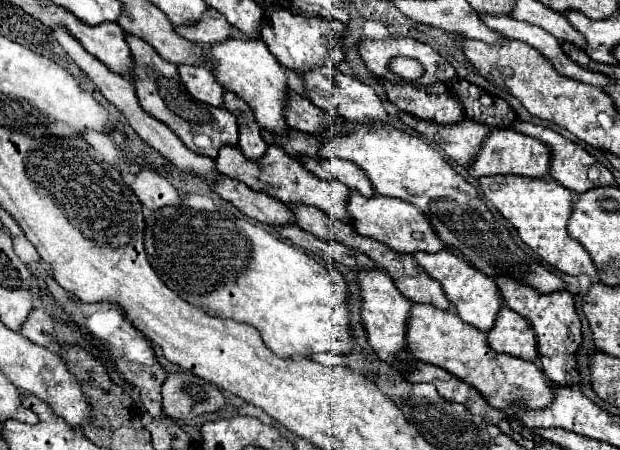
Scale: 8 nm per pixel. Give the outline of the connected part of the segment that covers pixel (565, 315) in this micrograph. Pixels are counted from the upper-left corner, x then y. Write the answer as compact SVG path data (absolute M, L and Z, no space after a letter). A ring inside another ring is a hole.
M508 277L496 279L496 285L500 287L500 293L502 293L506 305L532 323L536 339L538 339L540 367L546 373L546 377L556 387L580 385L582 379L580 379L580 373L578 373L576 355L580 351L582 331L580 331L580 315L578 315L576 305L574 305L574 295L568 293L568 291L556 291L556 293L540 295L534 289L522 285L518 281L512 281ZM568 373L572 373L572 379L568 379Z

